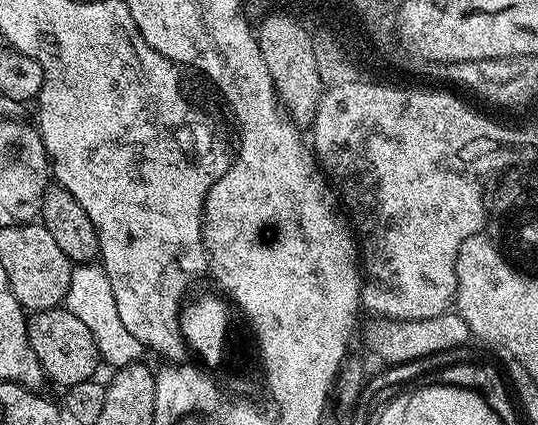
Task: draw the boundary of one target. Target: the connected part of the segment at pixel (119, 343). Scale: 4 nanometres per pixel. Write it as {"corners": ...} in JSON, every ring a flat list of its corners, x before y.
{"corners":[[97,262,84,263,71,270,64,307,80,321,84,321,84,325,90,323,88,330,95,335,95,343,102,357,118,355,118,367,126,367,129,363,137,363,143,358,143,345,136,341,136,337,132,337,132,333,128,333,128,328,120,322,116,297,112,297,112,284,108,282,106,270]]}

